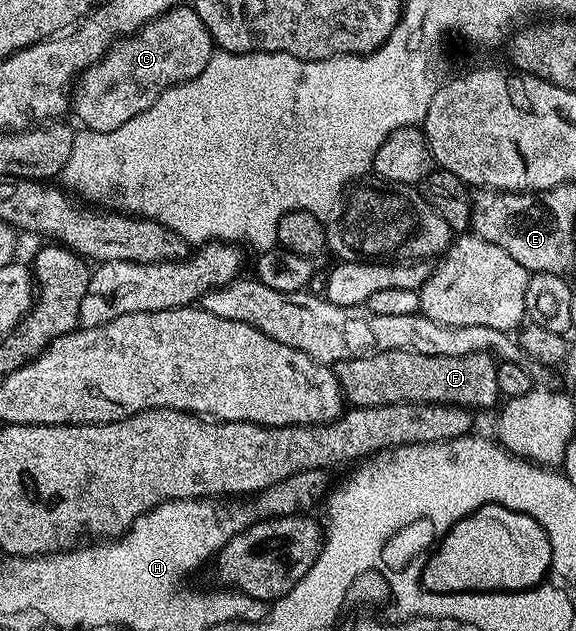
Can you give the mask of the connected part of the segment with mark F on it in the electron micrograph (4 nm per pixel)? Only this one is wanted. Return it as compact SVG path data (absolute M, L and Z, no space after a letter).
M384 351L340 361L333 366L333 370L343 398L354 407L415 401L425 405L458 405L462 409L479 411L499 404L496 383L498 364L488 353L416 355L416 351Z

